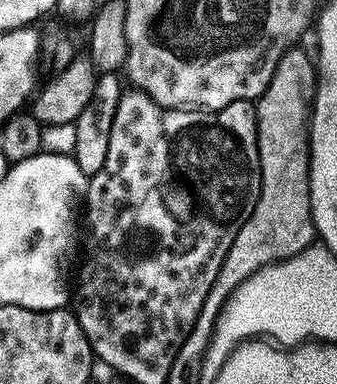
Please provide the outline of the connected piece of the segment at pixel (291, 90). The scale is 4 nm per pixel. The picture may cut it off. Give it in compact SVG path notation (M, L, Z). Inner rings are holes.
M299 49L286 50L280 56L265 92L254 103L261 196L249 220L241 224L241 232L237 232L237 240L233 240L221 264L221 272L217 272L217 280L213 280L213 288L209 288L201 316L197 316L197 324L188 337L191 348L201 348L201 342L207 342L223 301L250 274L270 262L301 252L316 241L315 221L311 218L311 111L317 66L312 55L310 58Z

